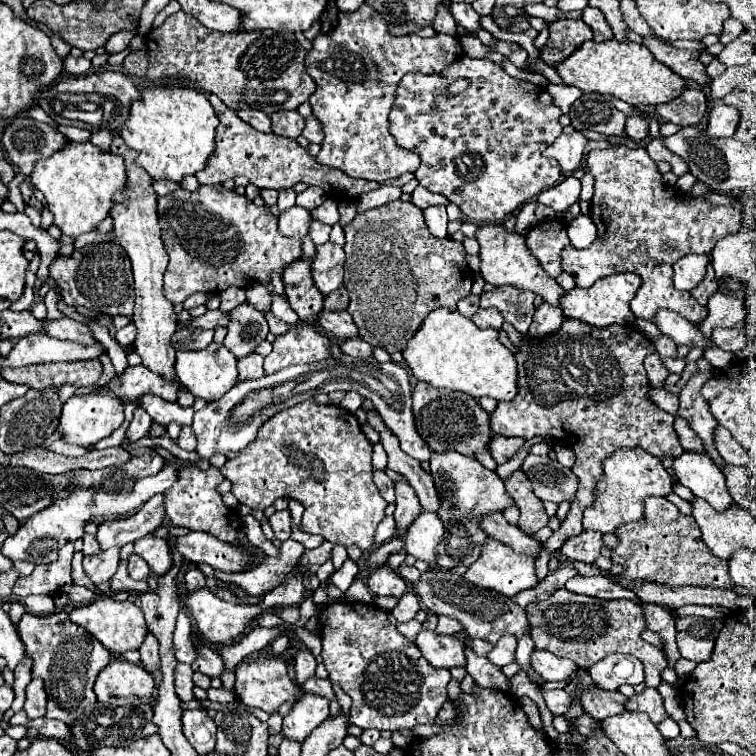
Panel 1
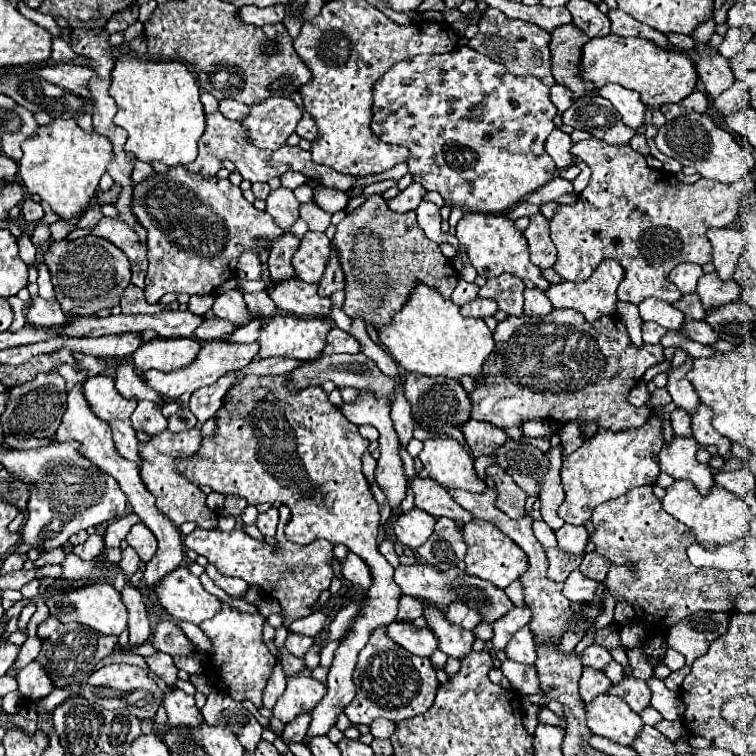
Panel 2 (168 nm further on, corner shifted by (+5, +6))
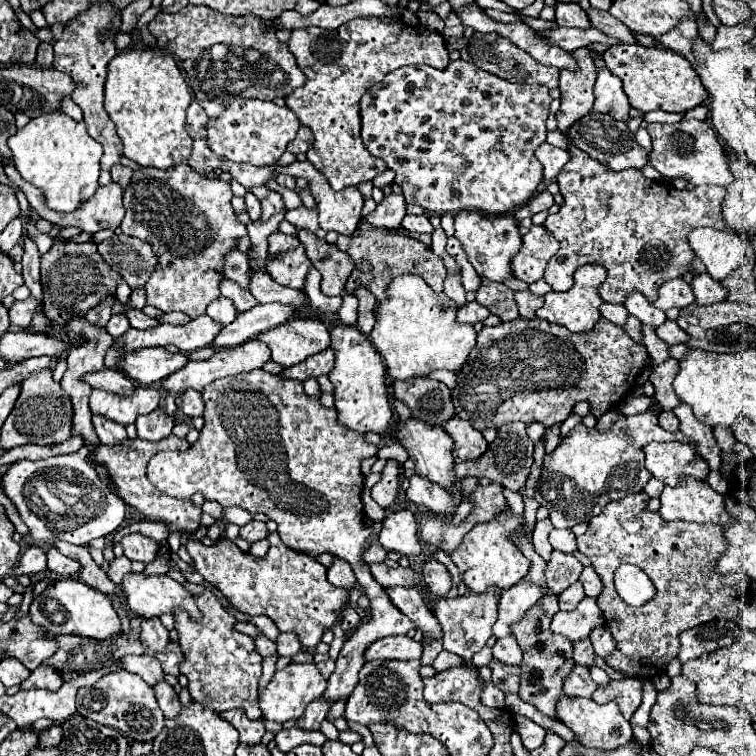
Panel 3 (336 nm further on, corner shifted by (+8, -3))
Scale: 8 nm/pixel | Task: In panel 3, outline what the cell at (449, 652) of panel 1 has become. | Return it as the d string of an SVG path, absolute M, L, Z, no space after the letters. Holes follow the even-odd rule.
M397 635L397 637L383 637L375 641L367 651L365 651L365 661L371 659L421 659L423 645L413 641L407 635Z

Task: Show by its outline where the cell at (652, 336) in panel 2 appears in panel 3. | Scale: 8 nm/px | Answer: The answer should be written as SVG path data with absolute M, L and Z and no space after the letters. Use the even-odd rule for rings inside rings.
M629 317L627 319L627 325L625 325L625 333L635 341L635 343L641 343L643 341L643 335L641 335L641 323L637 317Z

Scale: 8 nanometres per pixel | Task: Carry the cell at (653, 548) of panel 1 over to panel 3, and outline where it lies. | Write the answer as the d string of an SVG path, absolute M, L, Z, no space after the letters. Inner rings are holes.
M639 491L633 495L627 495L625 499L609 503L597 517L593 517L589 521L587 533L577 537L577 549L591 559L593 569L599 573L599 577L603 581L603 591L597 597L597 605L601 607L605 621L617 641L617 651L613 651L605 661L613 669L623 671L627 677L639 677L639 679L663 675L665 665L673 657L677 657L679 635L683 631L691 629L693 625L707 623L713 619L737 619L739 605L743 605L745 591L751 587L751 579L747 577L747 573L729 573L729 575L715 577L705 571L705 565L713 563L725 551L727 539L723 535L723 529L719 531L715 525L699 525L699 523L687 523L687 521L671 521L671 523L663 521L659 513L641 509L643 499L647 499L647 497L643 491ZM623 563L633 563L633 565L641 567L647 573L647 577L651 577L651 581L657 589L655 597L649 599L641 607L627 605L615 591L613 573Z

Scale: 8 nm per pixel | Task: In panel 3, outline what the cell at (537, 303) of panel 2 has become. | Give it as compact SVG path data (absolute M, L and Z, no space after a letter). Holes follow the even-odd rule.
M517 291L517 293L515 293L515 301L517 301L517 305L519 305L519 315L521 315L523 319L535 319L537 309L545 303L543 297L533 295L531 291Z

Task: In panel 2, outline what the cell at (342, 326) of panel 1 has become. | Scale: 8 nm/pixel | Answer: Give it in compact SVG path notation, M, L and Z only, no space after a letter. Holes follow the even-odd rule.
M290 278L284 282L276 282L274 288L268 288L268 296L272 302L294 316L304 318L328 318L330 316L330 298L322 298L316 294L318 284L306 284L298 278Z

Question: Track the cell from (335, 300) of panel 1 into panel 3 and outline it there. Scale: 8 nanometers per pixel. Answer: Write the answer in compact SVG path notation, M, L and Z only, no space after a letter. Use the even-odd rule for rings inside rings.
M299 231L299 241L305 245L307 255L311 257L313 267L323 275L321 279L321 293L323 295L339 295L349 279L349 271L353 267L351 257L339 251L335 245L321 241L315 233Z

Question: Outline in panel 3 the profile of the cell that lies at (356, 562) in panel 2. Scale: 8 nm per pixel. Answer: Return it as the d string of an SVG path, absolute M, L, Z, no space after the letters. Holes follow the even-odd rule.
M337 557L333 561L333 565L327 569L327 579L335 587L345 587L345 589L357 587L357 581L355 581L351 565L347 565L347 561L339 561Z

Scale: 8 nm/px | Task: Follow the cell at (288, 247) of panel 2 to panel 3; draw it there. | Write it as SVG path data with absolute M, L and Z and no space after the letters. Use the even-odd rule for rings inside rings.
M281 231L273 233L269 237L269 253L271 255L277 255L277 253L287 253L287 251L293 251L297 249L301 243L297 237L289 237L289 235L283 235Z

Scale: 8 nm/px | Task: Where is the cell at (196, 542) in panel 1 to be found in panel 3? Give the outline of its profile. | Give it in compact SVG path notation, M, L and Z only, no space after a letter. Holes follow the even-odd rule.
M277 531L269 537L269 551L257 559L247 551L241 551L233 541L219 539L215 545L205 547L201 541L187 541L187 553L193 559L197 573L201 573L211 585L215 585L239 611L247 615L267 615L275 621L279 631L295 633L303 647L313 649L325 629L331 629L337 621L337 611L347 601L349 591L335 587L327 581L327 567L317 559L287 549Z

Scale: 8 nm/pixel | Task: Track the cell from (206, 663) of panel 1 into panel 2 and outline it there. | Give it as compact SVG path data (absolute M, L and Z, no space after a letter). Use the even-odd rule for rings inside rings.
M160 620L156 622L152 630L152 646L158 652L170 654L170 656L190 656L190 640L186 634L180 630L180 626L172 620Z

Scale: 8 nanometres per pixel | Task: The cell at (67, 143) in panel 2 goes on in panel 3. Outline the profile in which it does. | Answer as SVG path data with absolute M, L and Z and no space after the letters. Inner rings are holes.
M43 113L9 137L13 163L19 175L43 191L45 205L59 213L75 211L99 187L99 161L103 147L89 137L85 123L73 121L65 113Z

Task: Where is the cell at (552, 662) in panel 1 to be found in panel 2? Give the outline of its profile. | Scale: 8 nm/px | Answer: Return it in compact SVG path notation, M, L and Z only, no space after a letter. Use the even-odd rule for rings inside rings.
M520 628L510 642L504 648L506 656L514 662L522 662L522 664L534 664L536 662L536 646L532 640L532 632L530 628Z

